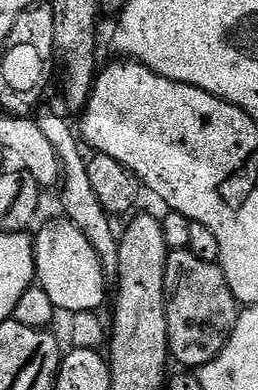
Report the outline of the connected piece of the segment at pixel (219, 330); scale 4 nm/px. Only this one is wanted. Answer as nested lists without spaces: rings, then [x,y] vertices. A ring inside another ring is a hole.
[[[170,250],[165,277],[165,315],[169,352],[181,368],[200,368],[215,360],[237,323],[239,303],[217,262],[199,260],[189,250]]]

